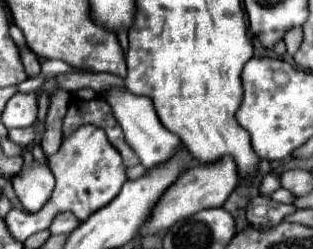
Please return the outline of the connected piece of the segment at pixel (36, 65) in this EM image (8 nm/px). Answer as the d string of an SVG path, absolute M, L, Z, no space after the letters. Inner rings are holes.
M22 51L22 63L26 69L28 77L38 77L40 75L40 61L32 51Z

